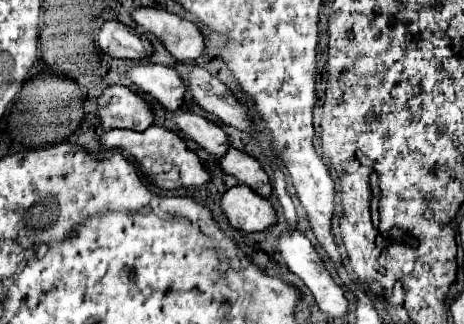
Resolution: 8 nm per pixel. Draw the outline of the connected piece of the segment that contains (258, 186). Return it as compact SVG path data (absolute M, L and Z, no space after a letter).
M230 149L222 159L222 169L230 175L234 175L240 183L252 187L254 191L258 191L258 195L262 197L270 197L272 195L272 185L270 185L270 179L268 175L264 173L264 169L260 167L260 163L246 155L244 151L238 151L238 149Z

